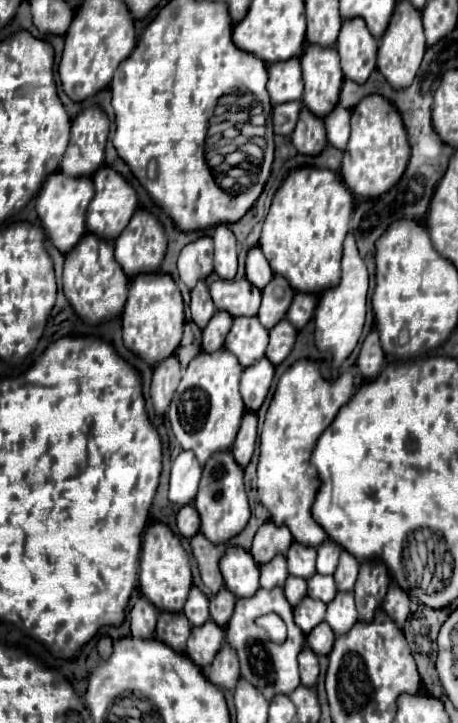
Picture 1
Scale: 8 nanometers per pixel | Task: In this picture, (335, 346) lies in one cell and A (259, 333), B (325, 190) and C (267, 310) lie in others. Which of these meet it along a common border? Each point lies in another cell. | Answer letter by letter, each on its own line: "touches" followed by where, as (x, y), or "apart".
A: apart
B: touches (340, 266)
C: apart

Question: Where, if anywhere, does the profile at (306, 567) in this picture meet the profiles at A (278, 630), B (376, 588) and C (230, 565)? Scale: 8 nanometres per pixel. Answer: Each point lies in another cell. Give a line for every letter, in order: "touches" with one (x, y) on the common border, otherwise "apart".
A: apart
B: apart
C: apart

